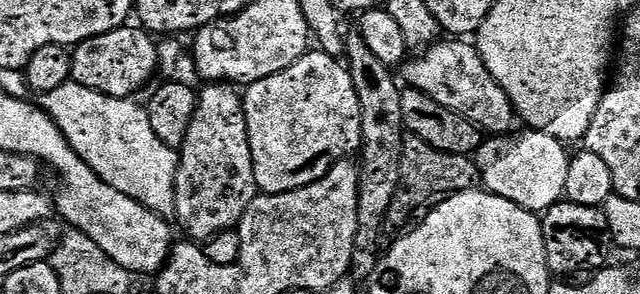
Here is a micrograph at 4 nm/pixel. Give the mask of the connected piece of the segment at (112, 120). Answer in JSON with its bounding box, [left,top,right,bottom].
[42,81,179,220]

